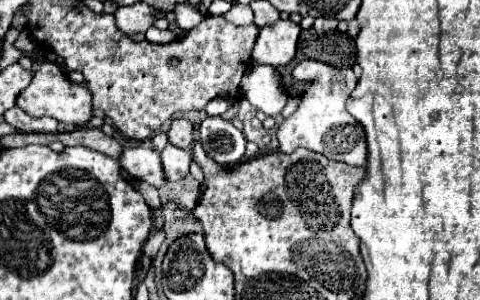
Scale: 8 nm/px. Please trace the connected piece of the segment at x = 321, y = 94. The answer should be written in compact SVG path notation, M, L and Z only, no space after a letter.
M323 64L321 72L317 74L317 80L313 80L313 84L301 96L297 110L279 126L277 140L281 152L293 152L295 148L303 146L313 152L321 152L327 158L341 160L349 166L365 166L365 132L357 124L357 120L353 120L353 116L349 116L349 112L345 110L345 100L353 92L355 84L357 78L353 70L335 70Z

